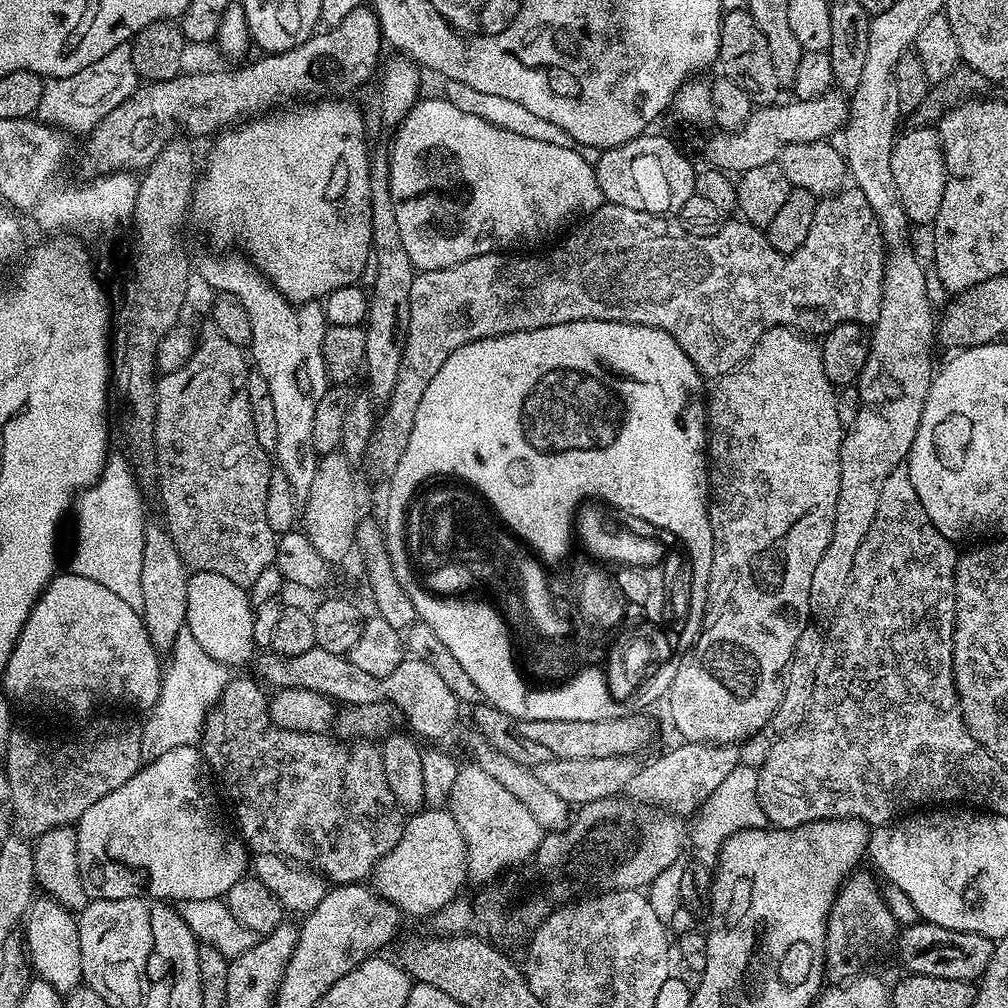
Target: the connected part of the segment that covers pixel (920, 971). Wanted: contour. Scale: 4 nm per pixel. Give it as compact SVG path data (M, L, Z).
M917 922L899 933L900 960L913 976L950 978L951 980L979 981L992 957L994 941L982 934L962 930L946 930L946 926Z

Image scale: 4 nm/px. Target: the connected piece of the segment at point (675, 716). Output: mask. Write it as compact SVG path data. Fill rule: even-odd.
M771 328L758 338L752 352L732 372L715 381L713 390L706 400L706 431L708 434L708 517L712 531L712 561L708 575L708 605L704 607L704 618L699 621L700 637L691 641L682 662L671 673L672 689L668 700L672 703L672 724L680 731L679 739L690 743L739 745L739 740L767 729L772 715L778 710L784 693L784 675L792 657L794 642L798 634L809 627L810 578L818 566L826 546L830 546L830 534L834 534L834 514L838 506L840 485L840 444L846 429L838 422L837 385L826 378L826 366L822 366L820 344L815 339L801 334L795 328Z

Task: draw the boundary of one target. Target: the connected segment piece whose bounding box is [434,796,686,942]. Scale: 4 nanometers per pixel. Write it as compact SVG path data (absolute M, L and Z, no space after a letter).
M611 796L598 802L581 804L575 809L568 825L559 832L549 832L543 837L538 850L528 861L521 876L508 874L479 889L473 900L457 898L436 913L435 931L440 934L471 934L487 938L492 942L520 940L531 937L538 925L558 907L585 894L617 892L623 888L647 889L649 884L662 874L662 870L677 863L681 858L680 847L686 844L686 828L679 824L677 817L667 810L651 804L637 803L633 799Z

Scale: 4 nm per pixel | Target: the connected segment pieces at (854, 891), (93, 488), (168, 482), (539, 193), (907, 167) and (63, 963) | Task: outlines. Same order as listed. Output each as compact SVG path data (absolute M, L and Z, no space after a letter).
M857 870L848 877L836 893L836 901L828 911L826 922L826 946L824 947L824 971L827 979L832 982L847 982L863 973L864 968L888 943L898 936L898 923L887 904L881 886L876 885L877 877L871 871Z
M109 455L104 464L102 474L96 483L85 488L80 493L74 504L74 516L76 512L76 549L72 552L72 564L70 571L74 574L82 574L82 578L91 578L106 590L111 590L117 598L123 598L134 610L143 613L142 606L142 538L144 537L144 496L142 485L132 471L131 463L127 455Z
M208 330L204 337L202 335L199 337L194 354L186 362L186 366L182 366L182 370L163 373L156 382L156 471L158 489L160 488L160 504L164 507L162 523L168 529L185 568L193 573L210 571L211 574L222 574L223 577L247 590L257 581L258 574L262 573L262 570L275 565L278 539L277 532L270 530L270 522L266 522L266 490L270 490L274 464L270 459L270 453L262 450L258 442L258 434L254 430L254 418L250 410L248 393L249 371L250 360L245 349L234 346L234 342L222 338L222 334L218 334L215 330Z
M424 98L412 107L408 117L395 129L396 137L392 140L388 158L390 194L394 202L394 214L398 214L398 231L402 233L402 246L406 246L406 254L410 254L410 262L419 271L429 272L458 266L470 258L497 250L524 250L527 249L524 248L527 244L544 244L551 236L558 235L560 231L563 233L577 218L591 216L600 209L601 204L605 203L602 190L598 186L595 167L590 162L586 162L586 158L582 158L582 154L578 154L575 148L554 146L554 142L538 142L538 138L526 138L524 134L514 134L514 130L502 130L486 122L486 118L478 118L478 114L466 114L458 110L458 106L451 104L447 98L439 99Z
M935 127L916 128L905 136L904 133L897 135L890 158L890 170L894 170L894 182L898 182L898 194L909 221L913 225L931 225L942 206L942 194L948 181L939 131Z
M46 895L33 899L22 924L33 973L39 979L48 982L54 990L58 990L61 994L70 993L75 988L81 987L84 979L82 950L78 938L79 929L77 917L69 909L63 908L58 901L51 900Z

